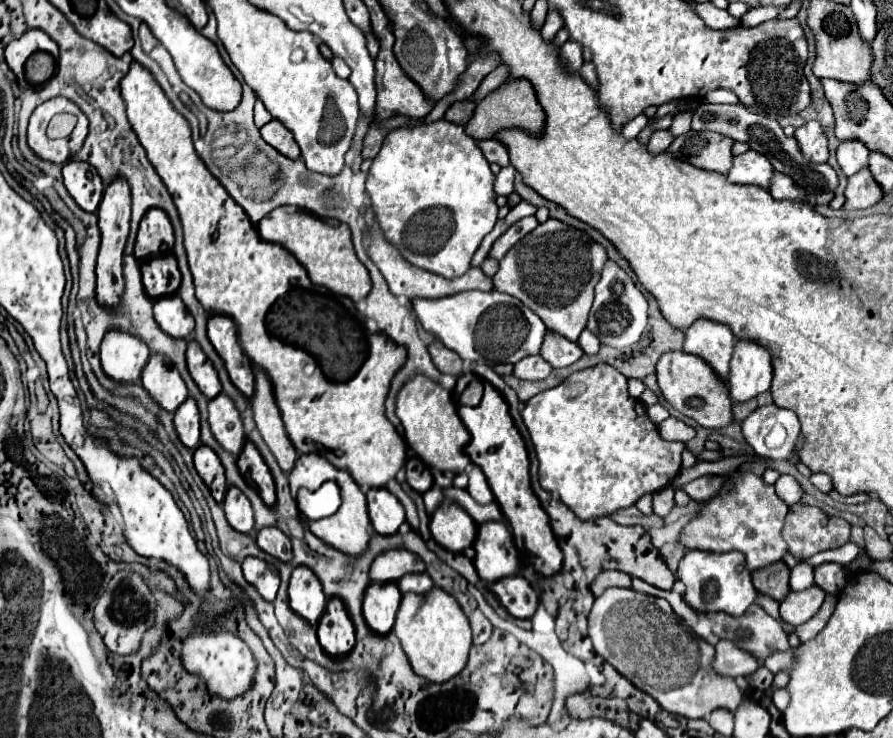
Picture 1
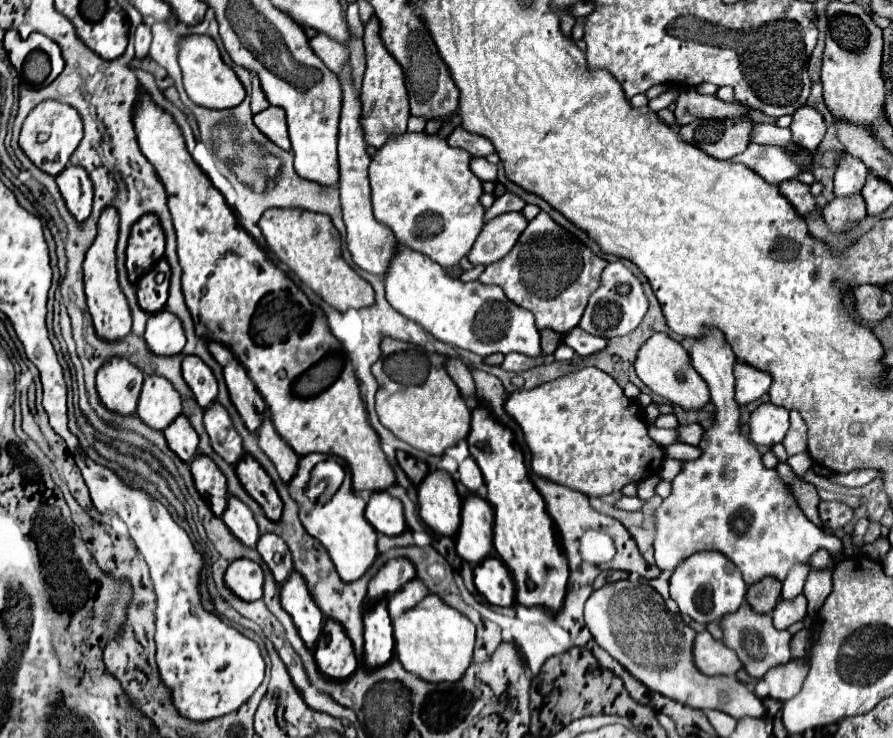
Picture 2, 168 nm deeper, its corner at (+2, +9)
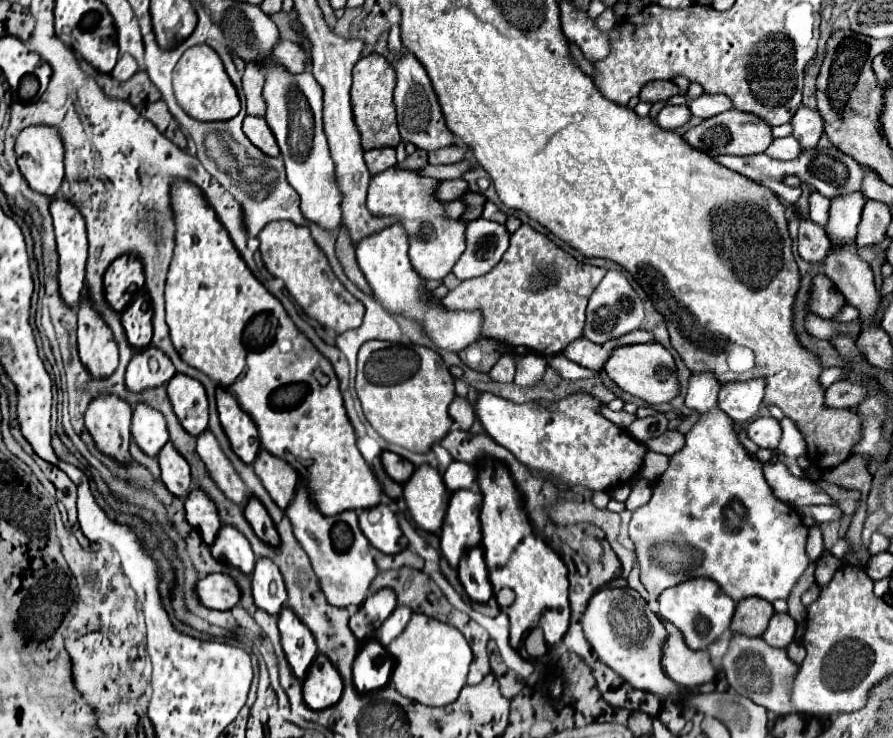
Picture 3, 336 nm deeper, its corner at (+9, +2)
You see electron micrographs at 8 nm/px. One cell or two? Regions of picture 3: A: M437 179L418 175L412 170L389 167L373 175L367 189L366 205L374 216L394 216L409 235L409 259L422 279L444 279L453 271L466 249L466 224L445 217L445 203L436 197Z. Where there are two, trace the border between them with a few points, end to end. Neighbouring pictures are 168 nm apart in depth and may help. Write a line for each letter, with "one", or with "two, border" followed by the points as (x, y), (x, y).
A: one

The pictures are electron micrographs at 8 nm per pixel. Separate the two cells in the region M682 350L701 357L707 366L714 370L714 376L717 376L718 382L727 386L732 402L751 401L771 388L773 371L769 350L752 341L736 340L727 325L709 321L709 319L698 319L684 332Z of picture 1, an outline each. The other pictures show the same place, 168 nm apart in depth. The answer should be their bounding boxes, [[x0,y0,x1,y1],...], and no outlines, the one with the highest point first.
[[682,319,736,386],[727,340,772,403]]

